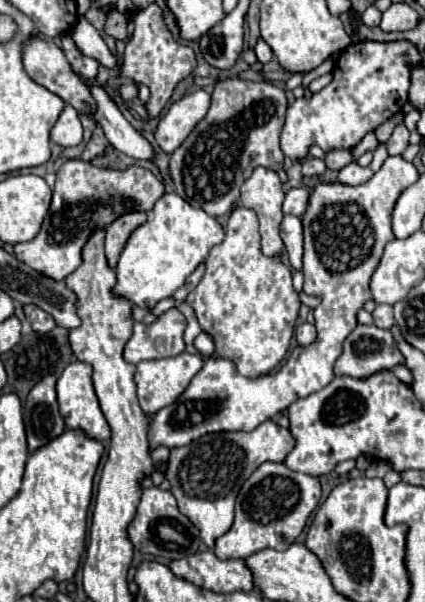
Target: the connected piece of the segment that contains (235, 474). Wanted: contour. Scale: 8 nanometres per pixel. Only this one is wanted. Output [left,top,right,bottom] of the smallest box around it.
[164,420,296,548]

